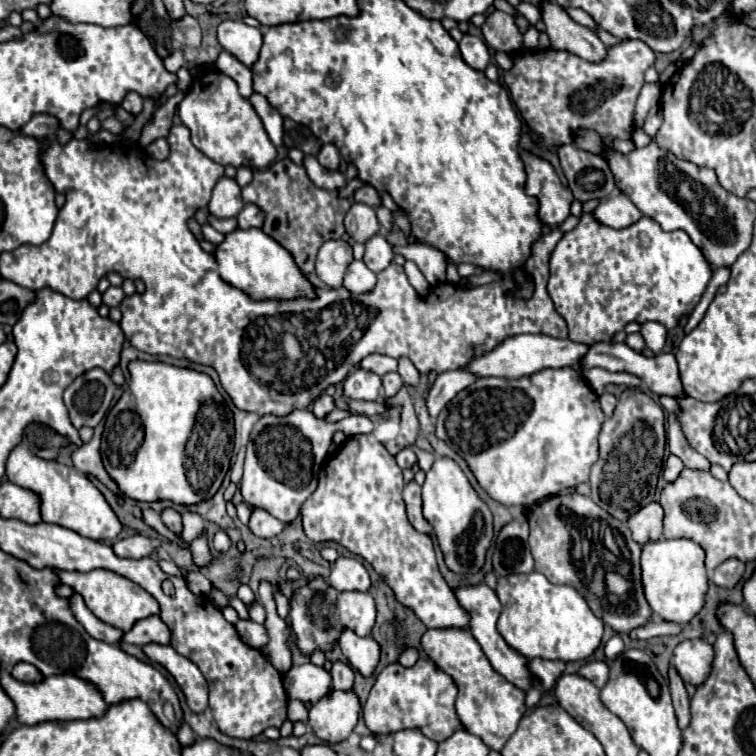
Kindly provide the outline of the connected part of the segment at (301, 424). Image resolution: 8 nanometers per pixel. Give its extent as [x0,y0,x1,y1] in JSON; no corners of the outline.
[242,409,372,523]

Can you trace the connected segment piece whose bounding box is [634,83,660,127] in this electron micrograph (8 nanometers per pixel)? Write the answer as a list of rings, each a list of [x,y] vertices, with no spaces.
[[[646,83],[640,91],[638,103],[636,103],[636,127],[644,125],[644,119],[648,115],[648,111],[660,103],[660,85],[658,83]]]

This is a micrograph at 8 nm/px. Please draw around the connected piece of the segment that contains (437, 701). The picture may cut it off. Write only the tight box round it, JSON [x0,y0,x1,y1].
[362,659,462,743]

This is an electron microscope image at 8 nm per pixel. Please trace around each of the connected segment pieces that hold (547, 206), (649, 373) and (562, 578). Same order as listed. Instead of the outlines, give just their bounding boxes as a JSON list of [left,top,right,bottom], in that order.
[[522,151,574,225],[580,343,686,399],[528,493,652,633]]

